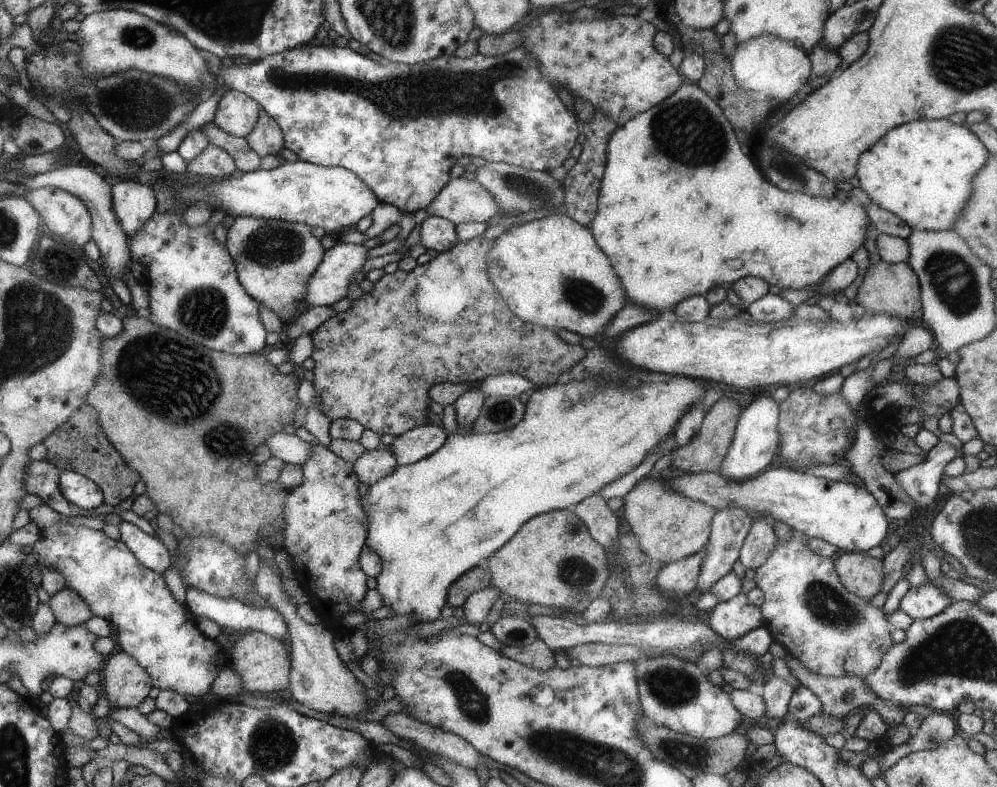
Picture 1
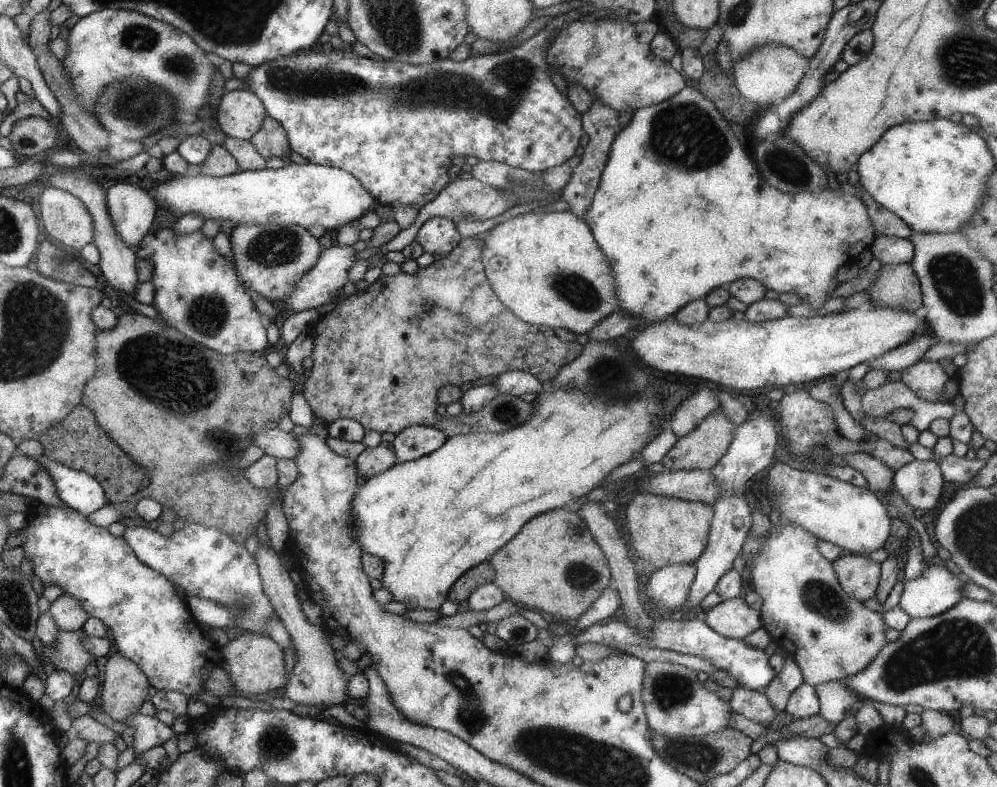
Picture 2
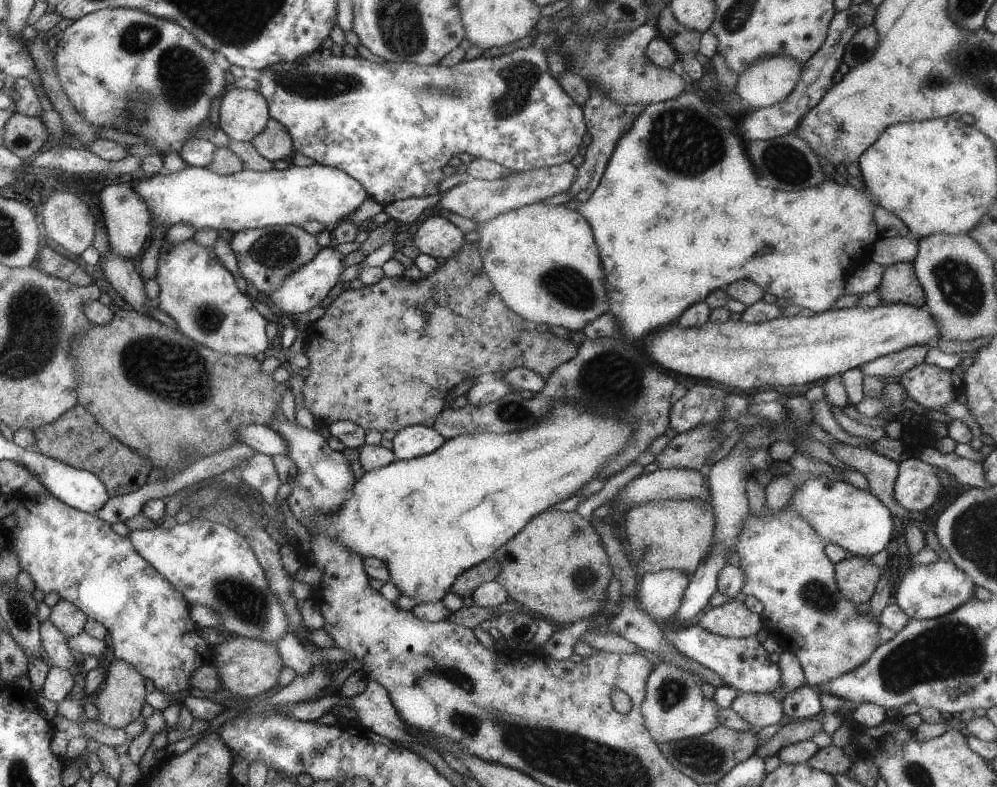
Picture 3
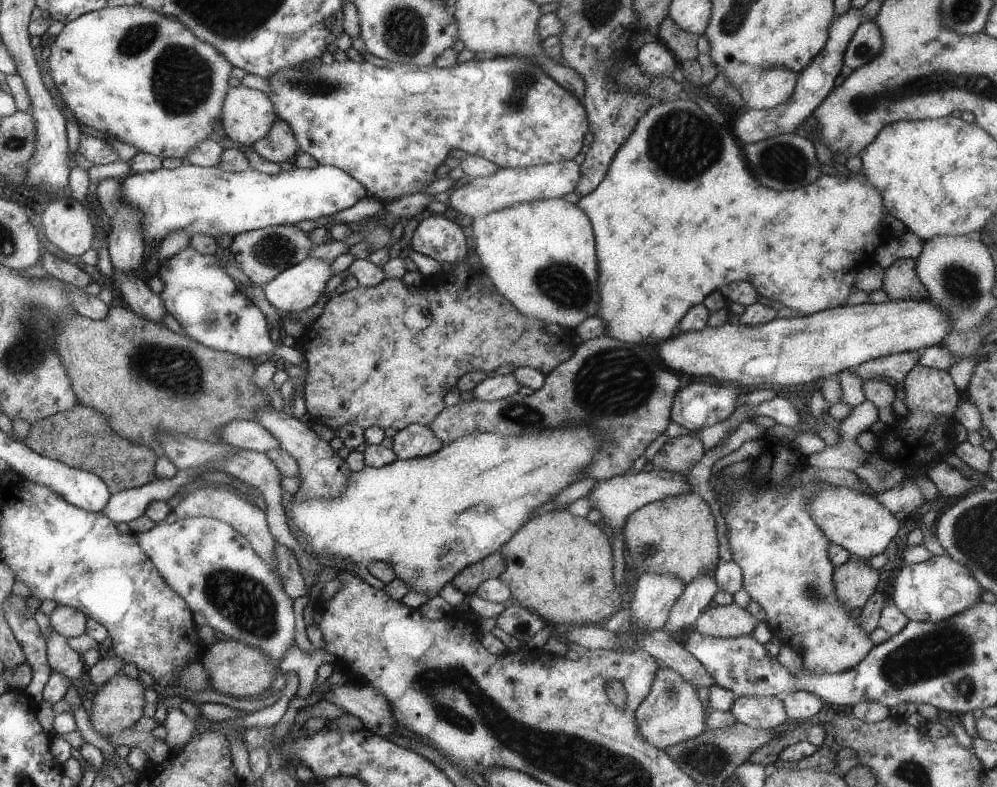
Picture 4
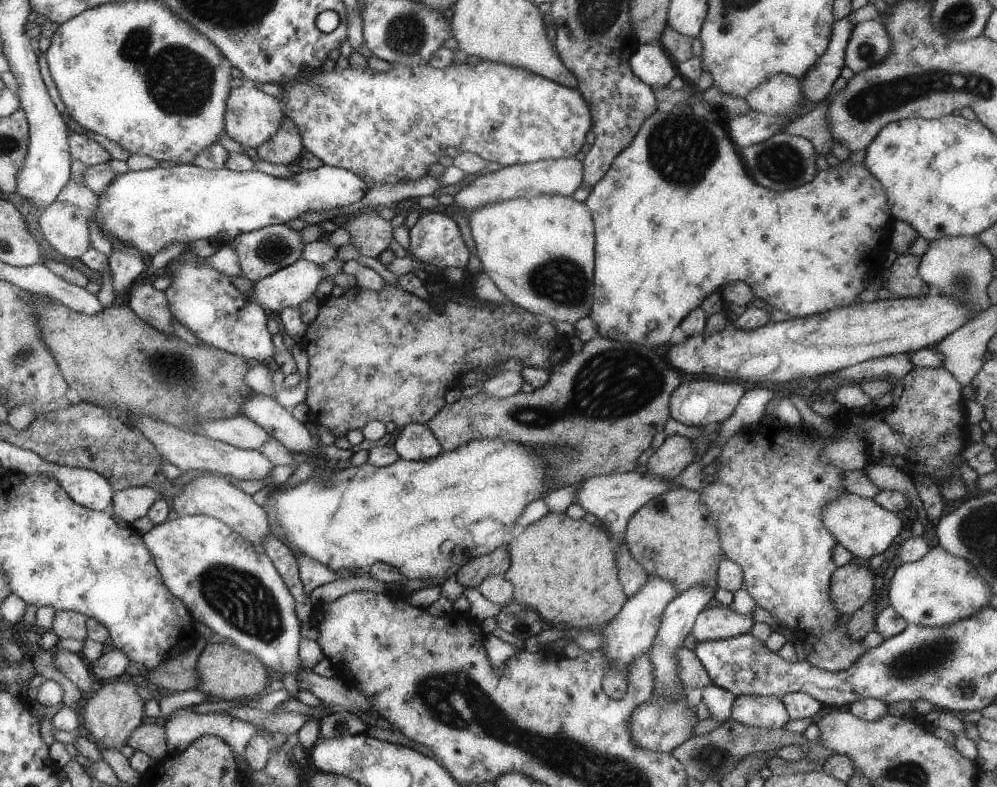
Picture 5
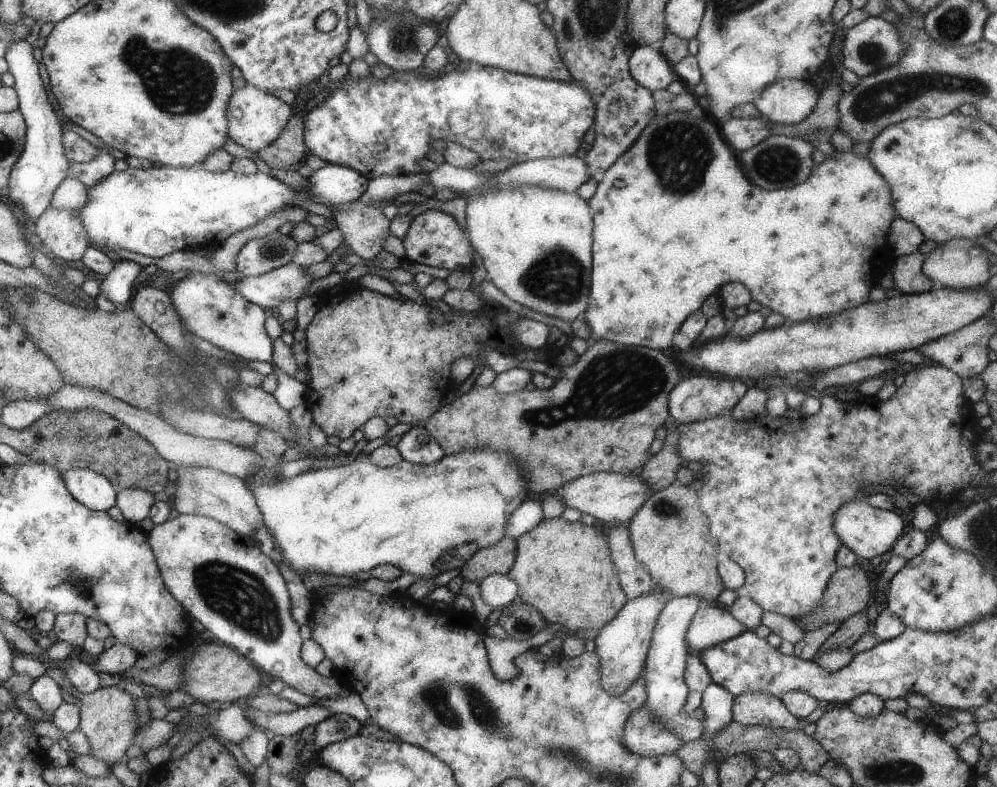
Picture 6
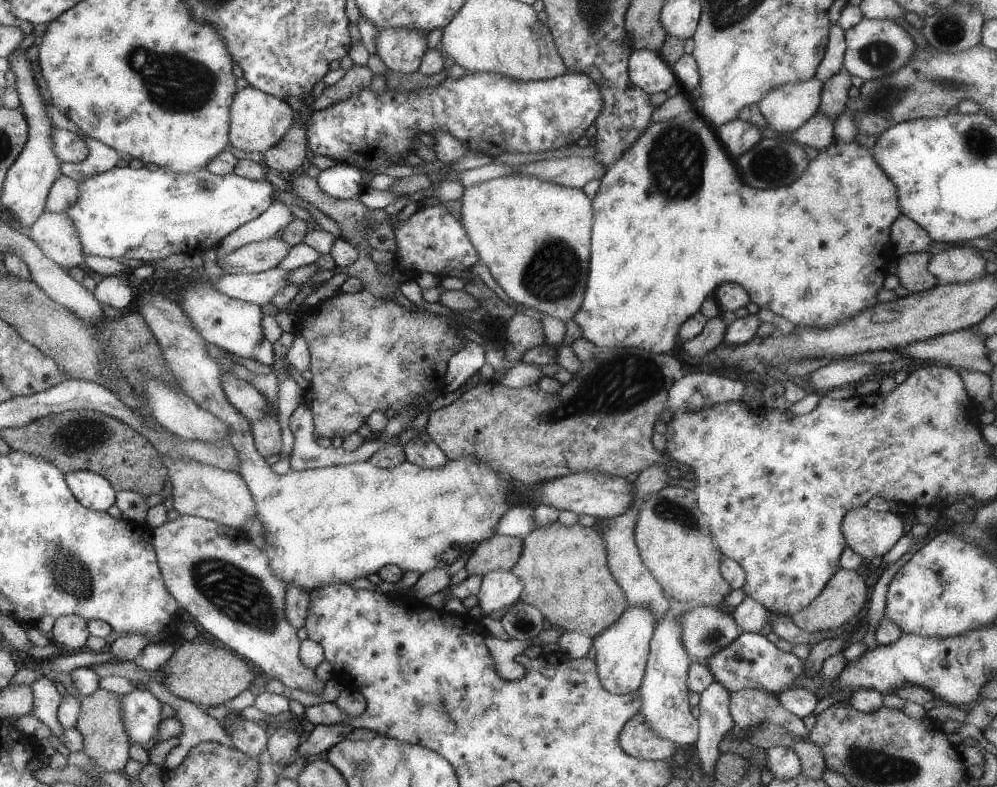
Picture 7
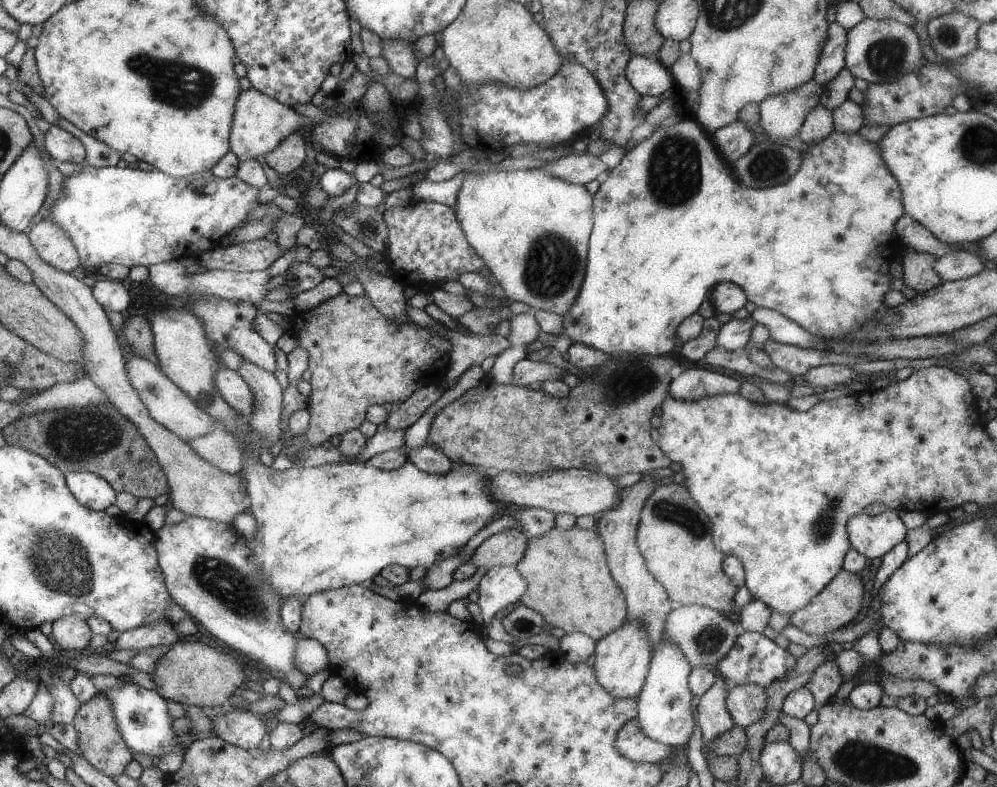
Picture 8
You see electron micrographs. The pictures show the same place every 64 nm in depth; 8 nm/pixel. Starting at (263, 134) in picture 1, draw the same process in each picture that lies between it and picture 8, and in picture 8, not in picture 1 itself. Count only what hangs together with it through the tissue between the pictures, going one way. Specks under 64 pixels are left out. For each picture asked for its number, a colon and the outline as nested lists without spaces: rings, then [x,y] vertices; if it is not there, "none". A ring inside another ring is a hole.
2: [[[267,116],[263,122],[263,128],[249,140],[255,150],[263,156],[263,160],[269,158],[281,158],[285,152],[289,152],[289,144],[287,144],[287,130],[283,128],[281,122],[277,122],[275,118]]]
3: [[[269,120],[263,134],[259,134],[257,138],[251,140],[251,144],[259,152],[259,156],[267,158],[269,162],[287,158],[291,154],[291,142],[293,142],[293,138],[291,138],[289,130],[283,126],[283,122],[277,122],[277,120]]]
4: [[[277,118],[275,124],[271,126],[271,132],[259,142],[255,142],[251,150],[273,164],[281,164],[283,160],[289,160],[297,152],[297,144],[299,140],[295,138],[295,132],[291,130],[289,122]]]
5: [[[285,116],[285,120],[279,126],[279,132],[263,142],[259,148],[255,148],[259,160],[275,164],[275,166],[289,166],[293,164],[293,160],[301,158],[301,132],[299,132],[299,124],[291,118]]]
6: [[[295,112],[295,118],[291,116],[291,122],[287,122],[287,128],[281,132],[281,136],[275,142],[271,142],[271,146],[257,152],[259,160],[263,160],[271,170],[293,168],[293,164],[297,164],[305,154],[303,124],[305,114]]]
7: [[[299,124],[291,126],[287,130],[287,134],[281,138],[281,142],[277,146],[271,146],[271,150],[267,150],[263,154],[265,166],[269,170],[277,170],[281,172],[295,172],[295,168],[303,162],[305,158],[305,134],[303,128]]]
8: [[[299,132],[289,134],[271,154],[263,156],[265,164],[275,170],[277,174],[289,174],[293,172],[297,166],[301,166],[303,158],[305,158],[305,148],[303,148],[303,138],[299,136]]]

